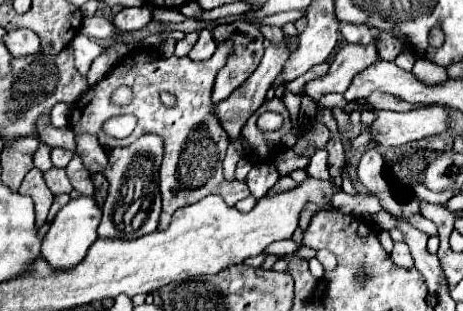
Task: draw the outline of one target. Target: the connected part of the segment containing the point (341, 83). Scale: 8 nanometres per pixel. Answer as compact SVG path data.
M370 43L368 47L364 45L344 45L334 61L330 63L330 69L324 77L312 79L306 83L304 93L318 101L320 97L328 93L344 93L352 81L352 75L364 71L368 65L378 61L378 51L376 43Z

